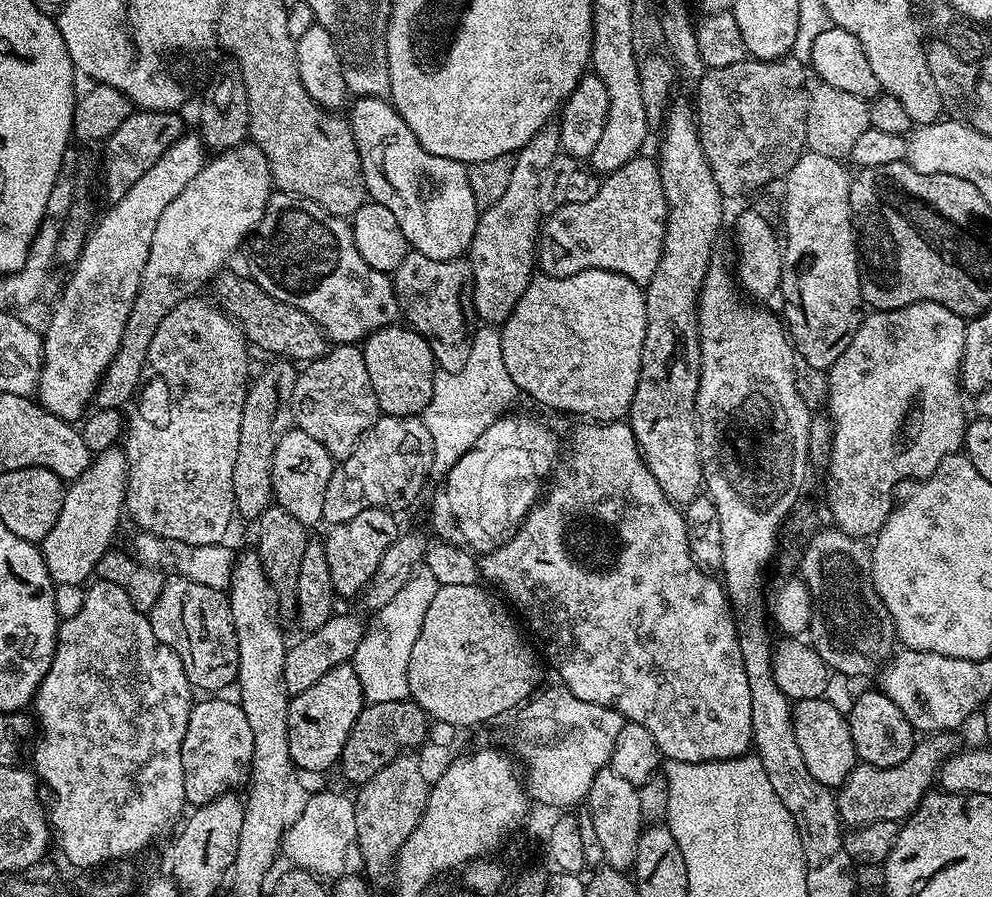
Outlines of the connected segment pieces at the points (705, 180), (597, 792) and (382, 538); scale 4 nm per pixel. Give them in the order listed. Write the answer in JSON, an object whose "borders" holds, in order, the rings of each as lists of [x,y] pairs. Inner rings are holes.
{"borders":[[[[679,98],[673,99],[668,105],[662,131],[664,133],[660,136],[660,156],[658,155],[658,163],[660,166],[660,177],[662,178],[662,190],[666,194],[666,202],[668,203],[668,225],[666,226],[666,234],[664,235],[662,258],[658,262],[658,268],[654,270],[654,276],[650,278],[650,282],[646,288],[646,332],[644,349],[641,350],[640,379],[638,380],[632,405],[626,415],[626,423],[634,430],[634,438],[638,442],[646,466],[650,470],[650,474],[654,474],[654,482],[658,482],[658,486],[662,486],[662,494],[666,494],[666,498],[670,498],[673,504],[683,506],[689,504],[695,496],[701,495],[704,482],[702,458],[700,457],[700,425],[696,423],[696,399],[698,398],[698,382],[700,381],[700,335],[698,334],[698,326],[696,325],[696,298],[699,286],[704,280],[704,275],[710,263],[711,257],[709,256],[712,252],[712,243],[716,240],[716,231],[719,230],[720,223],[724,220],[724,204],[726,204],[726,200],[725,197],[720,195],[718,182],[714,182],[714,174],[710,170],[710,162],[706,162],[706,154],[702,150],[702,142],[696,129],[696,117],[694,115],[693,105],[689,101],[687,104],[686,101],[679,100]]],[[[611,766],[603,768],[594,778],[588,791],[586,810],[594,822],[598,843],[602,845],[604,864],[619,872],[631,873],[638,858],[638,838],[646,822],[638,807],[638,787],[626,782],[626,778],[614,774]]],[[[371,508],[362,510],[362,514],[354,514],[350,522],[333,524],[327,529],[328,537],[322,543],[326,550],[326,564],[330,566],[330,582],[334,582],[337,597],[356,596],[365,586],[371,585],[372,575],[378,570],[386,550],[402,534],[402,527],[395,520],[393,513],[387,508]]]]}

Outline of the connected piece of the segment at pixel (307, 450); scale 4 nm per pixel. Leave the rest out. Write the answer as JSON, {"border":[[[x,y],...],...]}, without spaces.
{"border":[[[293,426],[274,450],[272,494],[275,503],[281,508],[290,510],[290,514],[294,514],[298,522],[306,526],[313,526],[312,524],[316,523],[319,525],[324,519],[322,502],[326,498],[326,486],[330,486],[333,467],[334,461],[326,446]]]}

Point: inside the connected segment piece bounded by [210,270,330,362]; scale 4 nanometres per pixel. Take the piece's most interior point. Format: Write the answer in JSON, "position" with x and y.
{"position":[276,326]}

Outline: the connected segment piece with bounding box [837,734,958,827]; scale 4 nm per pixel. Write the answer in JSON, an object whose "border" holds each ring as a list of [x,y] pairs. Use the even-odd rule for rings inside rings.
{"border":[[[932,734],[921,739],[913,748],[910,758],[906,758],[906,762],[898,762],[898,766],[883,768],[859,763],[837,793],[841,821],[847,827],[860,827],[870,822],[907,820],[937,783],[944,761],[957,751],[958,745],[952,738],[948,734]]]}

